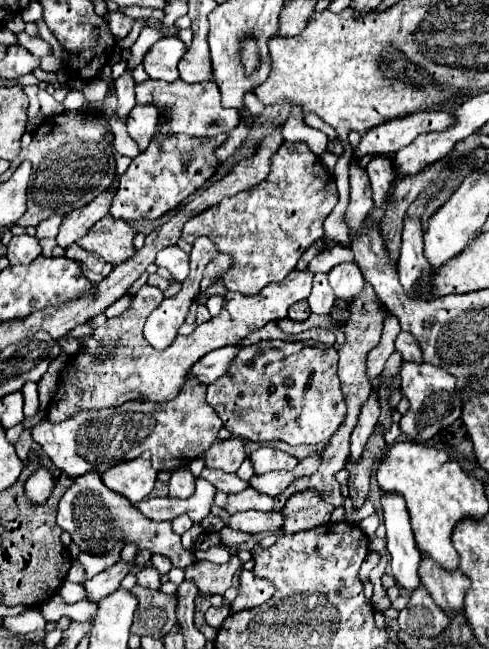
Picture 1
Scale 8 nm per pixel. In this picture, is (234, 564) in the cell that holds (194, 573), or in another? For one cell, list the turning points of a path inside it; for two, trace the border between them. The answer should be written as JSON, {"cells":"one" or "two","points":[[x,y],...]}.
{"cells":"one","points":[[225,573]]}

